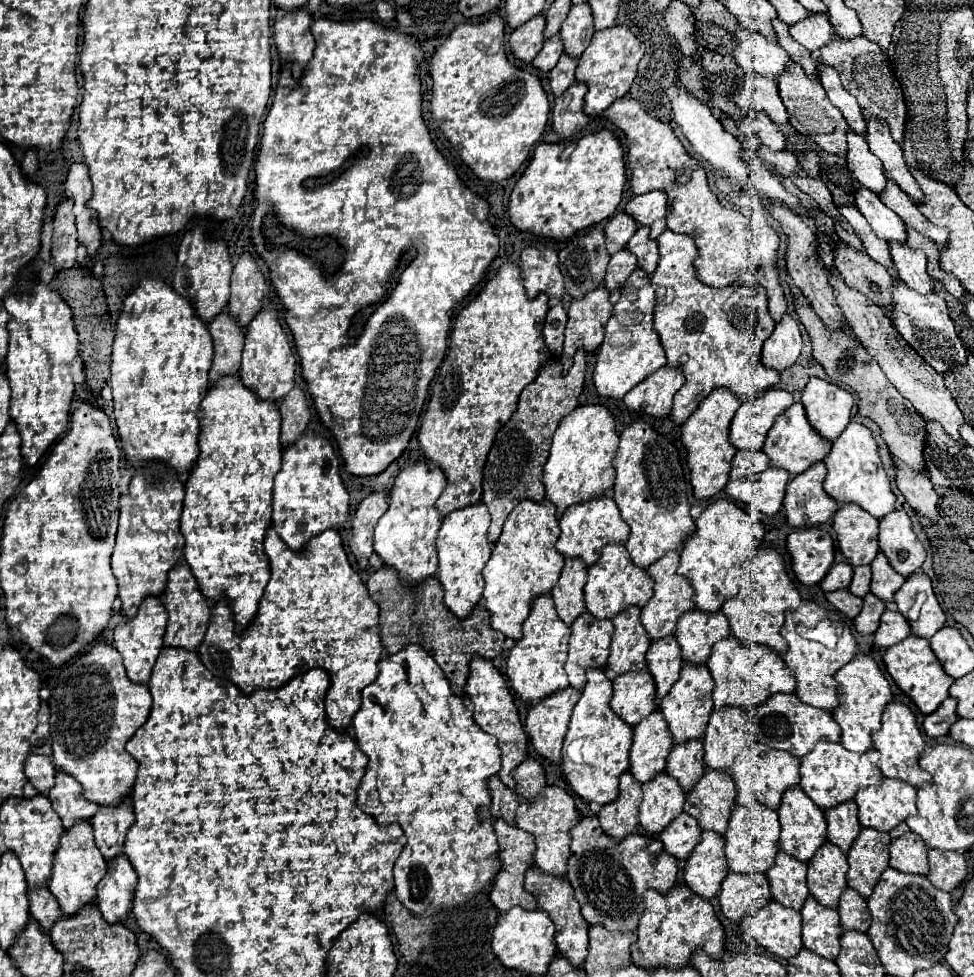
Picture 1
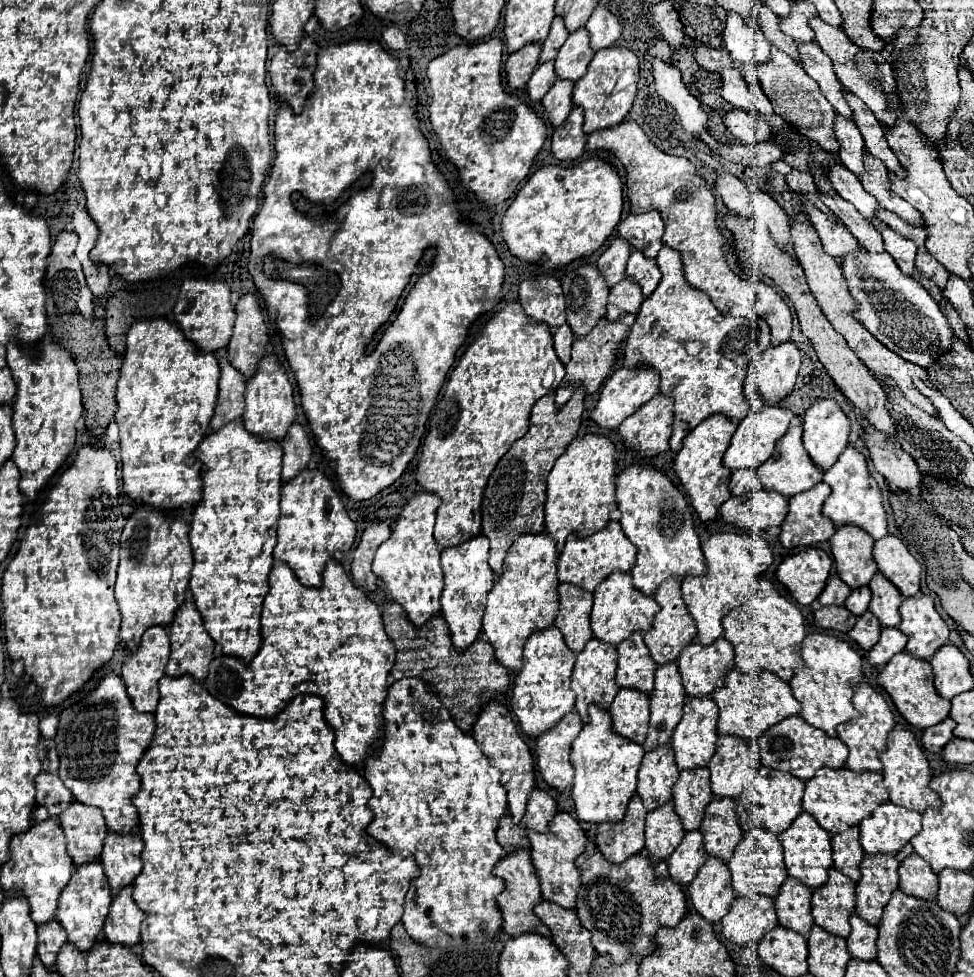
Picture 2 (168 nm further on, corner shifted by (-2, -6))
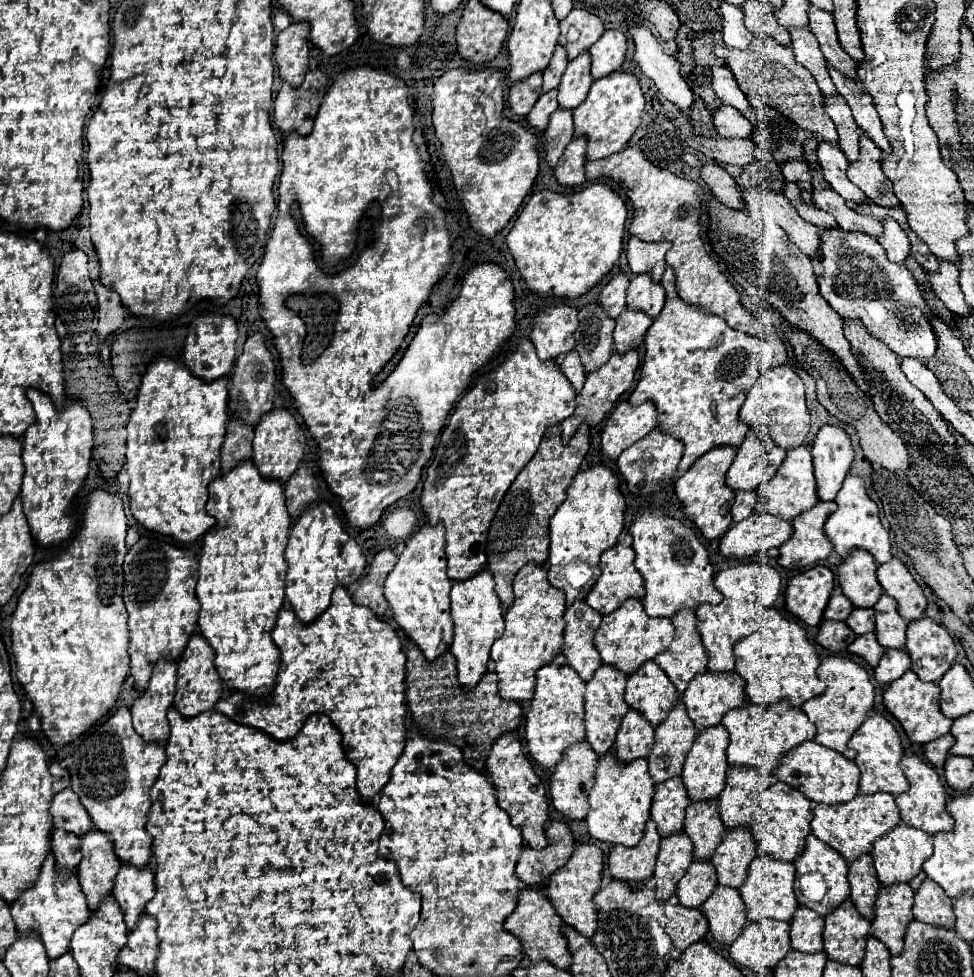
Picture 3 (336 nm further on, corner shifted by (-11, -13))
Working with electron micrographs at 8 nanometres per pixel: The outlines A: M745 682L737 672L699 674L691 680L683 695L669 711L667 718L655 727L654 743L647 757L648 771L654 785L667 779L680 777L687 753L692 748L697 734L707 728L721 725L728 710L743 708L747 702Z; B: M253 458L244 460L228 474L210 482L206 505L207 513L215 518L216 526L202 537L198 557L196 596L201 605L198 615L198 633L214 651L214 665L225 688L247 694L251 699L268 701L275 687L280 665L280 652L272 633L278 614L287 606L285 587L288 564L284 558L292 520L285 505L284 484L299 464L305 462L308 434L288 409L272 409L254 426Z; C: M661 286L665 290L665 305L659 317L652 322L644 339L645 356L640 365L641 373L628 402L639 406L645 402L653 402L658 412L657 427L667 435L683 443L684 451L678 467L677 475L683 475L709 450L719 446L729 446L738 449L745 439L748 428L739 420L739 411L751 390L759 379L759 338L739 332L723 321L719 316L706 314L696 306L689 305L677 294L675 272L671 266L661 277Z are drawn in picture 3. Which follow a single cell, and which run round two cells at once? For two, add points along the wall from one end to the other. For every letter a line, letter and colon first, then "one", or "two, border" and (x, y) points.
A: two, border (681, 698), (686, 715), (698, 732)
B: two, border (252, 460), (252, 463), (263, 477), (269, 480), (274, 479), (283, 485)
C: one

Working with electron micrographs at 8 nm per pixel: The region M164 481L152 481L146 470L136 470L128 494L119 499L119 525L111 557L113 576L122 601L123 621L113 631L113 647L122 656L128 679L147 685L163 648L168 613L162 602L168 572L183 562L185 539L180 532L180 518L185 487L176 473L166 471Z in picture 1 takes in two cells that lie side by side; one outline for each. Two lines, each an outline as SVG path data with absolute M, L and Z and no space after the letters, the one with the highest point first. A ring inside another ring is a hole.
M136 470L128 494L119 499L119 525L111 557L113 576L118 584L123 618L131 620L148 596L162 597L167 587L168 572L183 562L185 539L180 532L180 518L185 487L176 473L166 471L164 481L152 481L146 470Z
M148 596L140 604L136 617L131 620L123 618L121 624L113 631L113 647L122 656L128 679L139 685L147 685L152 676L152 670L163 648L163 637L168 621L168 613L162 602L162 597Z

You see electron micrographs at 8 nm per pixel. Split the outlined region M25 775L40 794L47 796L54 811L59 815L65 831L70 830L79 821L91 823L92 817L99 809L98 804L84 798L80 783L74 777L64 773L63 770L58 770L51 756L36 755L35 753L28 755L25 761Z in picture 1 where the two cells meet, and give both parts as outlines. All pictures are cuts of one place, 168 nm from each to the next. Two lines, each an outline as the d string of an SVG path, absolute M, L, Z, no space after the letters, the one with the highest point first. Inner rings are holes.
M31 753L25 761L25 775L32 786L40 794L47 796L50 789L54 788L55 776L58 771L51 756L36 755Z
M58 770L55 785L47 793L54 811L59 815L64 830L68 831L79 821L91 823L99 806L84 798L83 788L74 777Z

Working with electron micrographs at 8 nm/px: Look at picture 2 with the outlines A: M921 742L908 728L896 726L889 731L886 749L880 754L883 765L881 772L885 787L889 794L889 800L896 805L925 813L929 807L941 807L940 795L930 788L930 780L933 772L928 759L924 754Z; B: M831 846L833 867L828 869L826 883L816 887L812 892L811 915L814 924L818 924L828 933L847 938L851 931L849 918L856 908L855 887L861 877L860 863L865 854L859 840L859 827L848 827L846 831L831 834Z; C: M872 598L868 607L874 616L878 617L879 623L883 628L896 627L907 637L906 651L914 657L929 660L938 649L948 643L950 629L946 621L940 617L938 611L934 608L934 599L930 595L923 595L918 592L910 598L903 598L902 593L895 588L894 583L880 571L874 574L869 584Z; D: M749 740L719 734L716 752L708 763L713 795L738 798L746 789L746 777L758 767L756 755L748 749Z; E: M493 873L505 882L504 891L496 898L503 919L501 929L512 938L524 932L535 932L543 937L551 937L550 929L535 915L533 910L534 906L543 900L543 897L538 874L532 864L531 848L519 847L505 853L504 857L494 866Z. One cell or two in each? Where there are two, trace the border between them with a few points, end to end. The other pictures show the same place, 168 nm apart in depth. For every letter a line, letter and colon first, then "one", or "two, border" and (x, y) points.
A: one
B: two, border (833, 866), (844, 873), (855, 882)
C: two, border (903, 598), (898, 608), (900, 621), (897, 627)
D: one
E: one

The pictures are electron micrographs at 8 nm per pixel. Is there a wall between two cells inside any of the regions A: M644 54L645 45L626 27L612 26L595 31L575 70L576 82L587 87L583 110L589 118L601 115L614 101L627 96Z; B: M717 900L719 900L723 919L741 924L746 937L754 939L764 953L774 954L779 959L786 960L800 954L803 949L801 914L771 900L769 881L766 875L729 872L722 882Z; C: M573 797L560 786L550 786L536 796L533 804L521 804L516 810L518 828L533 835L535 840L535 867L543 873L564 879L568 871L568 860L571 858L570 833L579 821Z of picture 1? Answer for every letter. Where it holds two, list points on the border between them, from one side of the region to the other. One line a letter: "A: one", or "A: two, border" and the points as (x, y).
A: one
B: two, border (770, 899), (758, 910), (749, 912), (742, 919), (741, 924)
C: one

